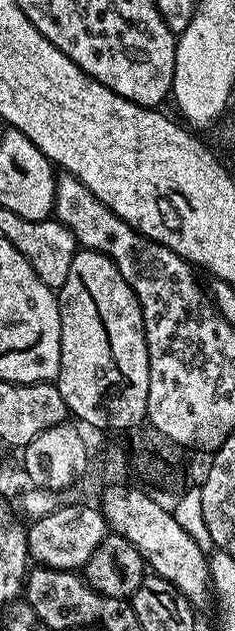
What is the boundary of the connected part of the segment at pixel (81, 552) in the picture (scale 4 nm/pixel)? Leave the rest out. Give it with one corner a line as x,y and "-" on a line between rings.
70,505
61,511
53,511
48,513
48,517
40,517
29,524
26,540
30,546
30,558
35,564
57,571
77,572
85,568
88,557
92,557
106,539
108,528
106,518
97,506
78,506

